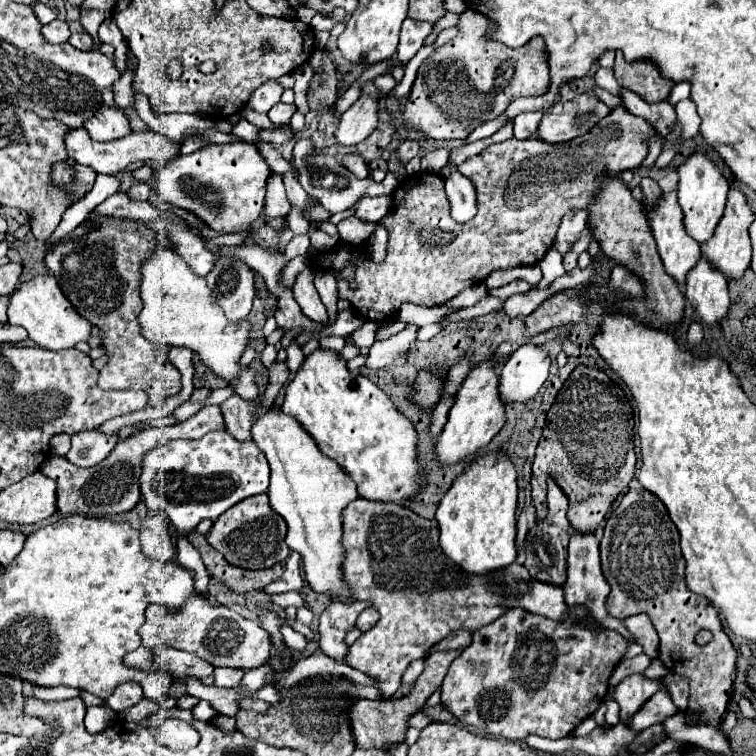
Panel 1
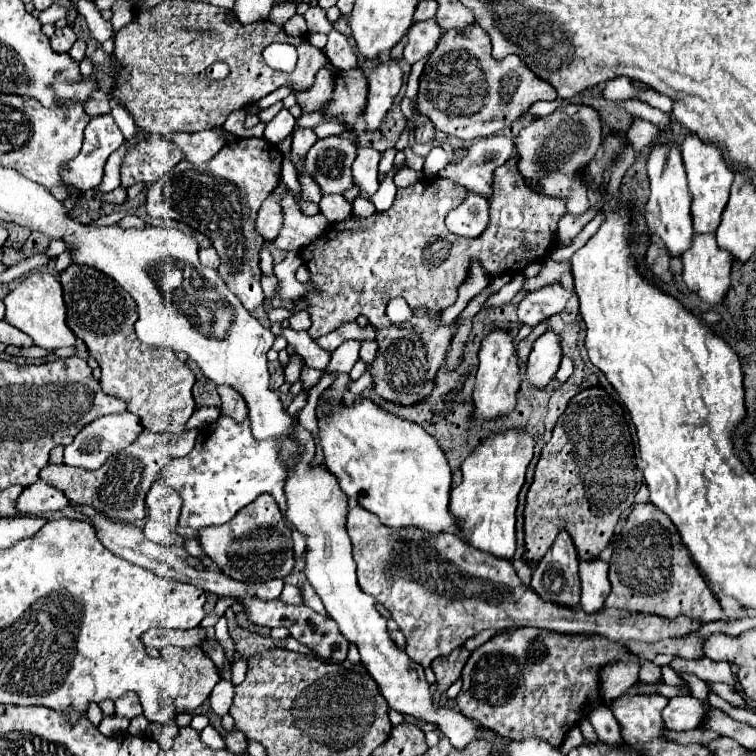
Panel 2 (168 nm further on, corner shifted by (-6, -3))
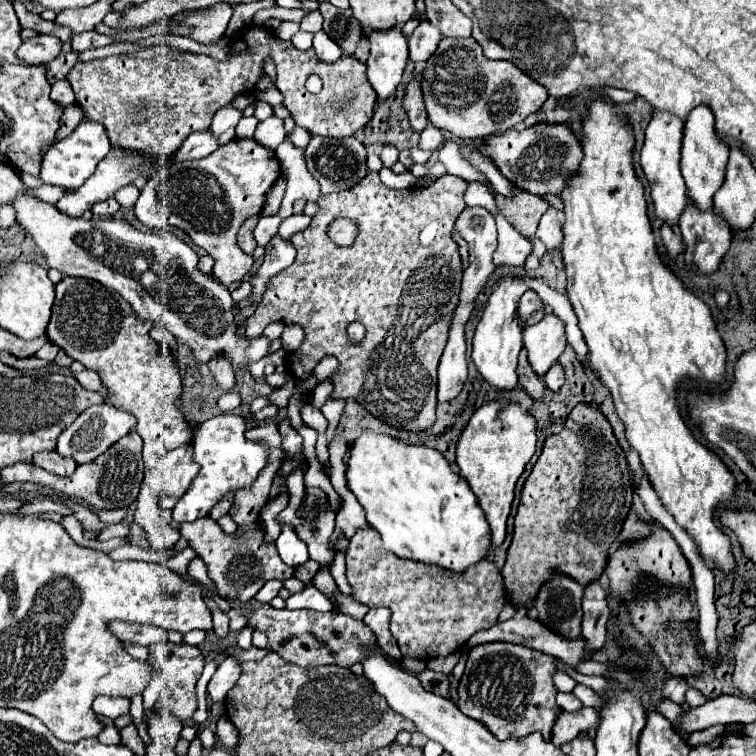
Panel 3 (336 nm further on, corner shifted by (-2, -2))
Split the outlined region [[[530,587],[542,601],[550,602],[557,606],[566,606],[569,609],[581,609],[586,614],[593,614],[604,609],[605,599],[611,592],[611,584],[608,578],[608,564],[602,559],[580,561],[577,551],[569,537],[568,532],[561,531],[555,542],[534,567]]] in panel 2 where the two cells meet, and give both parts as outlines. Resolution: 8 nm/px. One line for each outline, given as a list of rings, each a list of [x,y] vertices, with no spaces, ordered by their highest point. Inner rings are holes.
[[[561,531],[545,557],[541,559],[537,567],[534,567],[530,587],[534,593],[538,594],[538,597],[542,598],[542,601],[557,606],[566,606],[569,609],[578,609],[582,591],[580,577],[578,577],[579,564],[580,560],[572,538],[569,537],[568,532]]]
[[[603,559],[580,561],[578,577],[580,577],[582,588],[579,609],[586,614],[593,614],[604,609],[605,599],[611,592],[608,564]]]

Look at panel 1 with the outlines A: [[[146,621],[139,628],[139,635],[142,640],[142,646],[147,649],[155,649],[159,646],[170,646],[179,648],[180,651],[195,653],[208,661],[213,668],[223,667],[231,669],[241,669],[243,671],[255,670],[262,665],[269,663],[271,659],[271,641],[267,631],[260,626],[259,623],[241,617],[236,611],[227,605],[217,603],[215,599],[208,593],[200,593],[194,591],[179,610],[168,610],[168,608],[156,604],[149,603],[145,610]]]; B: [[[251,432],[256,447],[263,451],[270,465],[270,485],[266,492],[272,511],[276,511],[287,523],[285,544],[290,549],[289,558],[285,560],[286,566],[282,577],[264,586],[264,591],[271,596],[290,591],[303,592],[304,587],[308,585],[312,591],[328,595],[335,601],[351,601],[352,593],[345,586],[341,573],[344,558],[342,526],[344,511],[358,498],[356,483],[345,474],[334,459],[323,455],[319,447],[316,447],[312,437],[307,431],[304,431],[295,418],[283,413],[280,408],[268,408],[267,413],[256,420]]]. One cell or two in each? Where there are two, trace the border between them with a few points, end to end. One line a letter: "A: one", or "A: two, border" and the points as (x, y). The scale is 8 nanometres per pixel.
A: one
B: two, border (290, 552), (295, 551), (300, 556), (300, 567), (306, 584)

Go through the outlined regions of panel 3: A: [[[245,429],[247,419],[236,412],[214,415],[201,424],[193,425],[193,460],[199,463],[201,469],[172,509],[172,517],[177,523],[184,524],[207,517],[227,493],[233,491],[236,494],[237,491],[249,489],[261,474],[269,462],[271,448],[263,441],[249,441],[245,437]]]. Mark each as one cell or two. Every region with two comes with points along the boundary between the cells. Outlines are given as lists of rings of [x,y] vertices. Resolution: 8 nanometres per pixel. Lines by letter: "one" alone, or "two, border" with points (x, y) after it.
A: one

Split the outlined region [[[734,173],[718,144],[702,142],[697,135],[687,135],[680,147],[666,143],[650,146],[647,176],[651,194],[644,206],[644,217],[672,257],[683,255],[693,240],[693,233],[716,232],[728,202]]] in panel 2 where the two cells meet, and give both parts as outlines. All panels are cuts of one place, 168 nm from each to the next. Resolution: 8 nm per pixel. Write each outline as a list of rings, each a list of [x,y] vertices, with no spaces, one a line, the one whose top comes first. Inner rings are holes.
[[[689,134],[680,145],[682,160],[691,192],[691,215],[694,233],[714,233],[721,223],[721,215],[727,205],[735,170],[723,157],[716,143],[702,142],[697,135]]]
[[[655,143],[650,146],[647,156],[647,176],[651,194],[644,206],[646,224],[652,233],[665,243],[672,257],[680,257],[689,248],[694,233],[691,215],[692,197],[680,147],[677,144],[666,143]]]

